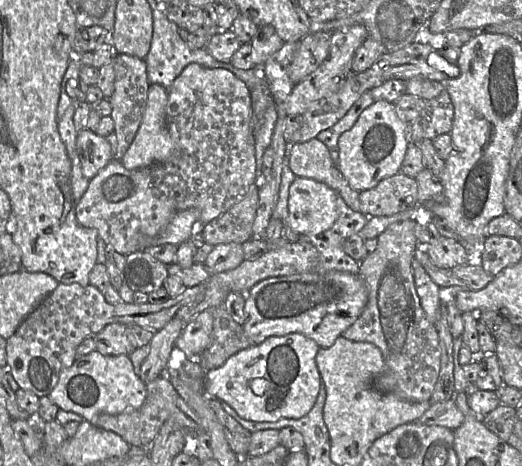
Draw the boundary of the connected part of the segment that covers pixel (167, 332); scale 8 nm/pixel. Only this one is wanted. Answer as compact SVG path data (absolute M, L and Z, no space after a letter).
M174 317L156 332L149 343L149 353L143 362L139 376L147 385L159 376L164 376L178 337L184 329L183 322Z

